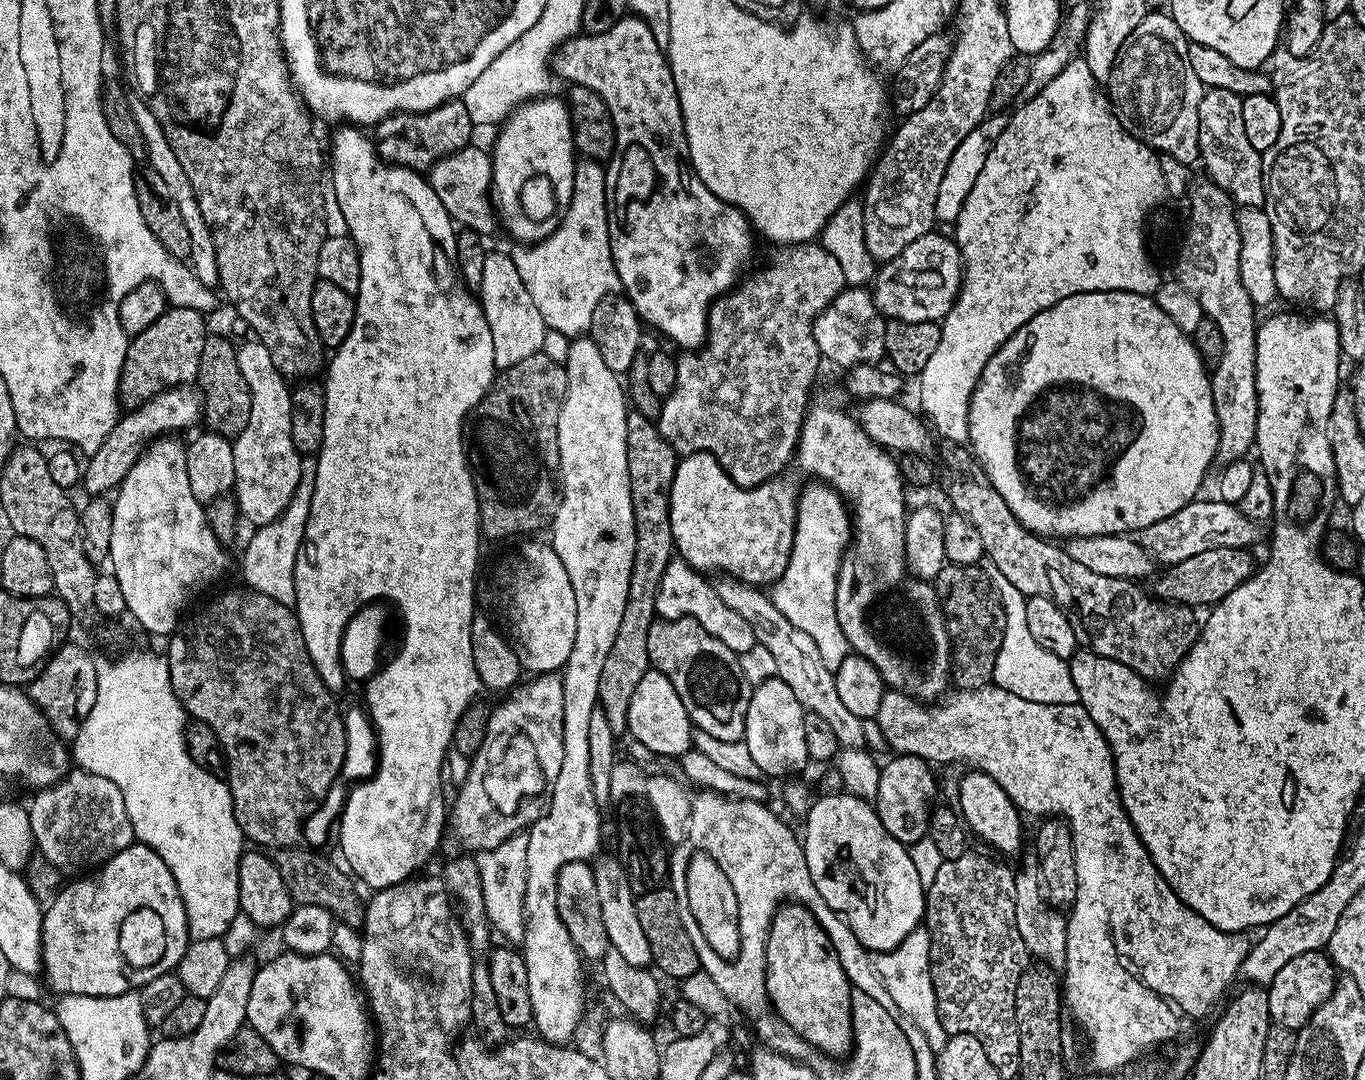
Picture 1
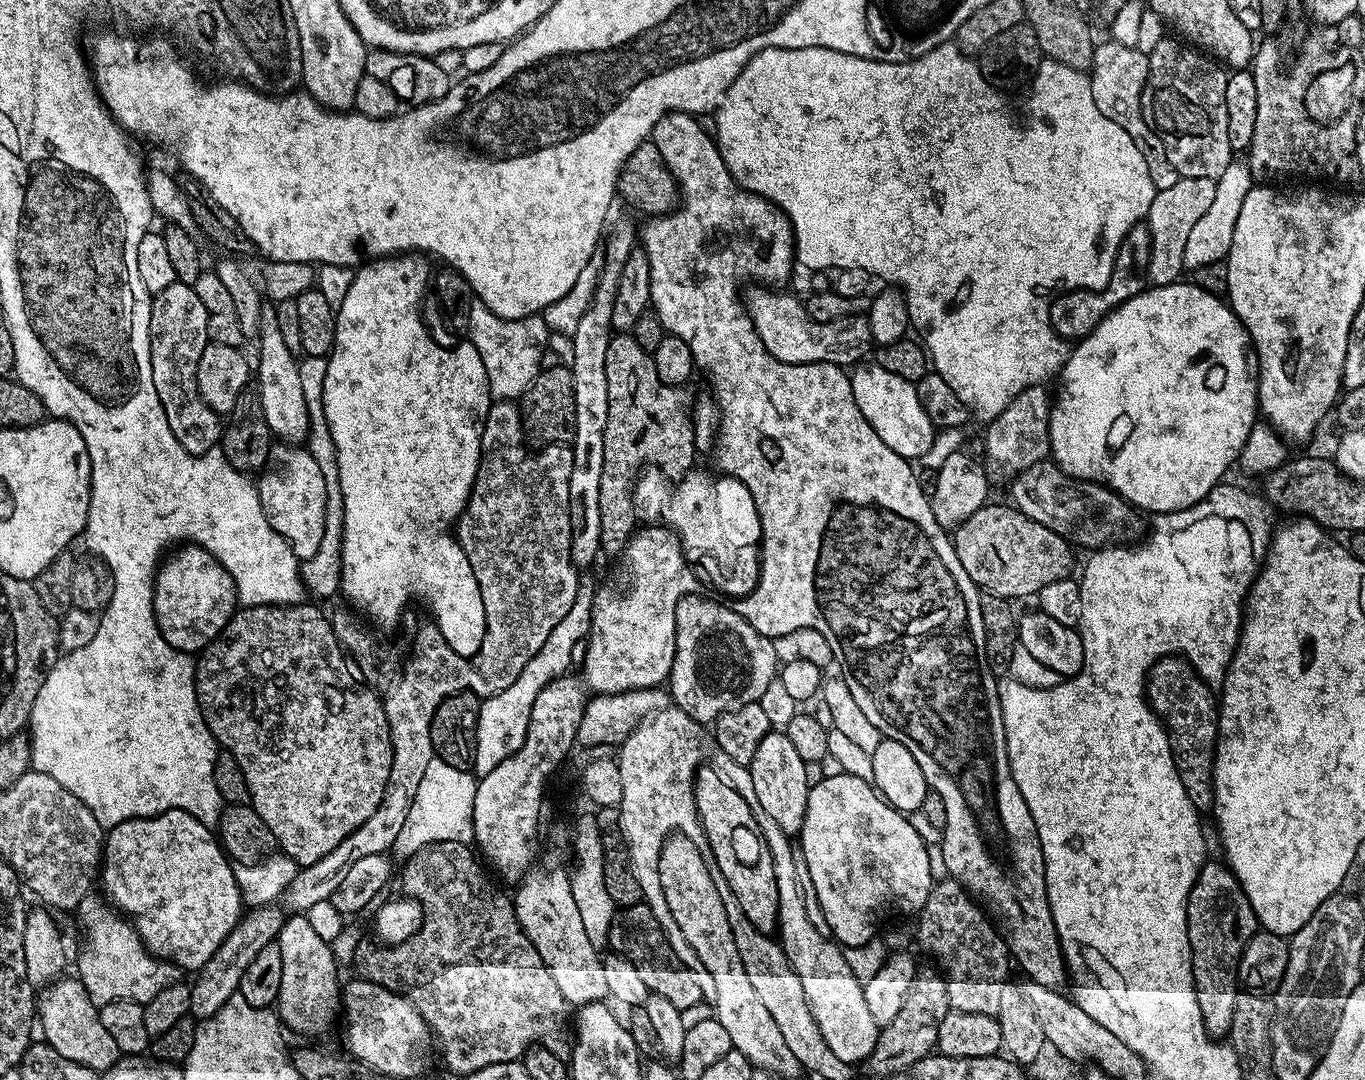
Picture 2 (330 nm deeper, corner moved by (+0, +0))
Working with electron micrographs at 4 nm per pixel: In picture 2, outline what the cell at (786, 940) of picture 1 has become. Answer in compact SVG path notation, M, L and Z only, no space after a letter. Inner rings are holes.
M712 766L697 769L693 794L697 816L708 841L710 860L719 879L726 885L727 891L738 898L742 914L746 914L757 930L765 934L775 933L778 922L778 882L774 874L774 858L768 849L768 841L760 833L758 822L754 822L750 806L746 806L742 794L738 794L738 790L734 790L734 786Z

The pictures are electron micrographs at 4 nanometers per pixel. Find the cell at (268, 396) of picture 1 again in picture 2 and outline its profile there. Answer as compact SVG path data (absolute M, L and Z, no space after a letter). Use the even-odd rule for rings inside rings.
M273 443L268 462L259 473L258 487L262 510L272 529L286 538L297 560L303 562L314 558L326 524L326 478L322 478L318 462L314 462L307 450Z

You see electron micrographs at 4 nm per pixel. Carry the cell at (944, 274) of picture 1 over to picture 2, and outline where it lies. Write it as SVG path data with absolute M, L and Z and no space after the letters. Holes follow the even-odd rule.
M752 286L746 292L746 307L748 316L754 322L754 328L758 330L758 338L762 338L762 346L778 362L783 364L838 364L841 366L855 366L865 359L864 356L873 351L874 343L871 336L871 328L868 325L867 315L847 316L830 322L818 322L812 319L806 307L805 301L790 293L788 290L773 290L768 286Z

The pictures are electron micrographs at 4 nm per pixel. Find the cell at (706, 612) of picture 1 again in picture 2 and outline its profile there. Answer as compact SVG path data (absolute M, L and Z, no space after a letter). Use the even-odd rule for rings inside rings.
M693 594L691 596L683 596L676 607L676 657L674 658L674 666L672 667L672 675L670 677L670 700L675 707L682 709L691 719L697 720L700 724L711 725L719 716L727 712L736 712L742 706L754 704L762 698L762 690L766 690L766 686L770 686L770 682L777 679L778 663L776 664L776 648L771 639L762 634L758 634L758 630L754 630L754 626L750 626L750 622L746 622L736 613L735 607L719 604L716 600L711 600L705 594Z

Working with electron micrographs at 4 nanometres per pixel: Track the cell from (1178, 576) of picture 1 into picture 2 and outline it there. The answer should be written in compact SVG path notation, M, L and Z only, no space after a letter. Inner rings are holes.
M989 502L974 514L970 514L966 522L962 522L954 529L952 544L956 548L958 562L962 562L962 570L970 574L977 588L993 596L1035 597L1042 590L1042 586L1050 586L1050 582L1058 582L1071 573L1068 571L1072 568L1073 545L1054 530L1042 526L1042 522L1034 522L1034 518L1026 518L1026 514L1022 514L1008 502L1005 504Z

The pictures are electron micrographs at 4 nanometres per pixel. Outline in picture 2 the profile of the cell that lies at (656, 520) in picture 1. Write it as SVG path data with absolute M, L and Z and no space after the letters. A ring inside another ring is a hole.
M615 333L607 346L606 382L610 414L606 422L606 446L602 450L602 486L598 486L598 510L602 514L600 547L605 553L620 554L623 553L624 545L633 539L638 528L632 490L641 469L645 466L655 466L665 477L679 478L693 471L695 464L692 463L698 459L698 453L695 448L695 426L690 415L692 402L691 399L688 400L684 392L686 390L662 382L654 367L651 353L642 350L642 346L638 345L631 333Z

